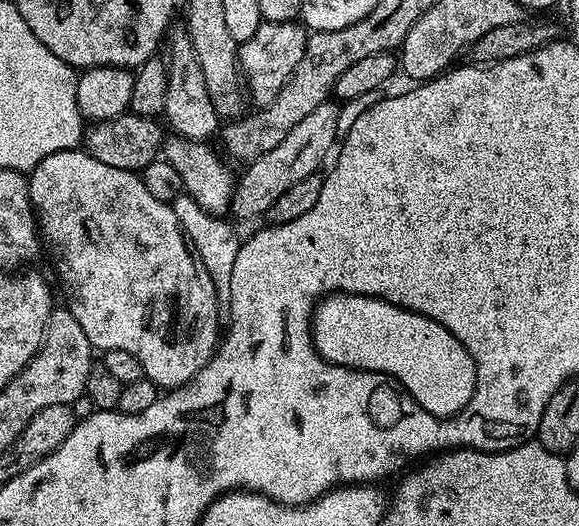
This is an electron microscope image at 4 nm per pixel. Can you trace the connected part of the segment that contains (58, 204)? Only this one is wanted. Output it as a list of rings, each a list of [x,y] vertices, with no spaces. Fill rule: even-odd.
[[[82,148],[61,150],[52,152],[52,156],[44,156],[44,160],[40,160],[40,164],[36,164],[36,168],[29,171],[28,181],[30,183],[30,199],[34,205],[38,223],[38,236],[45,253],[46,250],[50,253],[50,262],[54,265],[59,280],[62,281],[62,290],[66,293],[65,309],[70,310],[72,316],[76,316],[80,328],[84,328],[84,336],[88,336],[95,351],[129,352],[132,356],[136,356],[136,360],[140,360],[143,375],[160,388],[182,386],[188,380],[192,380],[192,376],[196,376],[196,372],[200,372],[200,368],[204,368],[206,361],[214,355],[214,351],[220,345],[220,330],[218,334],[220,303],[217,290],[213,286],[208,272],[199,263],[194,251],[188,245],[186,235],[183,234],[171,203],[156,200],[156,196],[149,194],[148,188],[144,188],[141,177],[135,171],[111,168],[108,164],[100,164],[100,160],[96,160]]]

